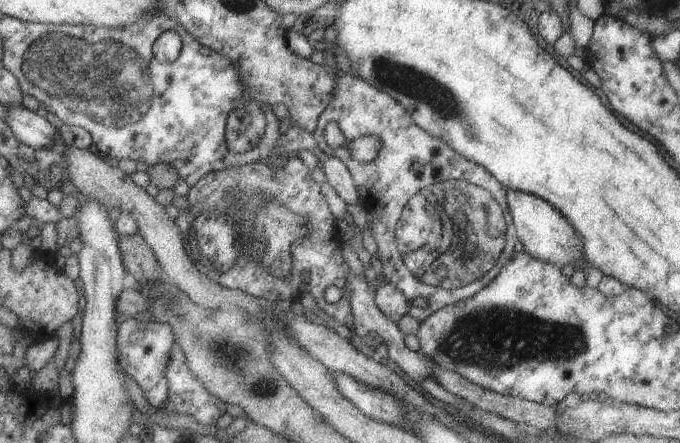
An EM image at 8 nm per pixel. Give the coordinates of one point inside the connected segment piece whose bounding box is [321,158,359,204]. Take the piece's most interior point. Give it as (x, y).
(336, 174)

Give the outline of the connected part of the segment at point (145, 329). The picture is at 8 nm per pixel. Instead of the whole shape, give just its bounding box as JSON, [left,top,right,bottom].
[119,318,175,410]

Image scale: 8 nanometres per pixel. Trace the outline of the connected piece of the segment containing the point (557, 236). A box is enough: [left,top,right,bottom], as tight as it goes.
[507,190,583,268]

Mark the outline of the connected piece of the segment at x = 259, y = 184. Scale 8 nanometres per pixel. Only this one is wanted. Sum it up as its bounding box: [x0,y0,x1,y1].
[173,156,355,326]

